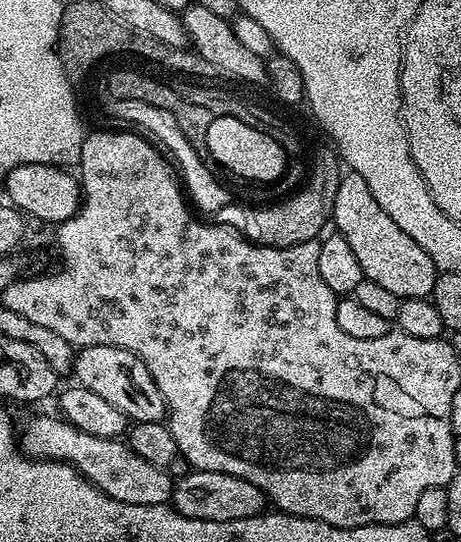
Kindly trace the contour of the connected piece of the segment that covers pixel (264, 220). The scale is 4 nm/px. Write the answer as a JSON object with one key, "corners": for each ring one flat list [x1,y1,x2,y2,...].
{"corners":[[331,146,328,147,320,147,315,151,312,157,312,176,297,195,292,195,281,203,272,203,269,207,238,205,233,201,214,213,215,222,237,231,245,239,259,243,262,247,293,247,316,239,322,225,332,218,334,197,338,193,342,174,337,152]]}

